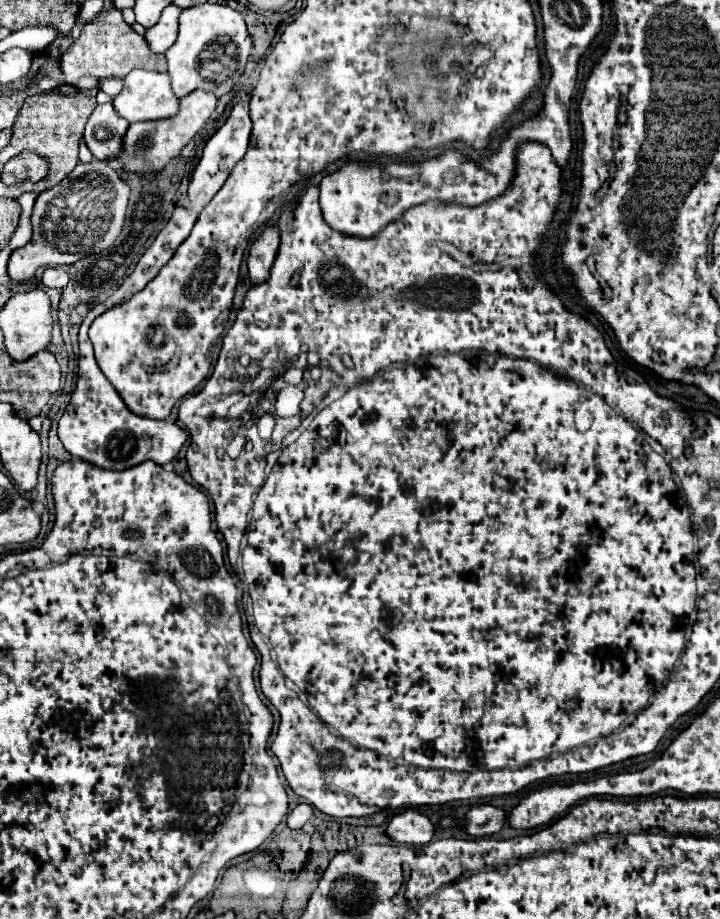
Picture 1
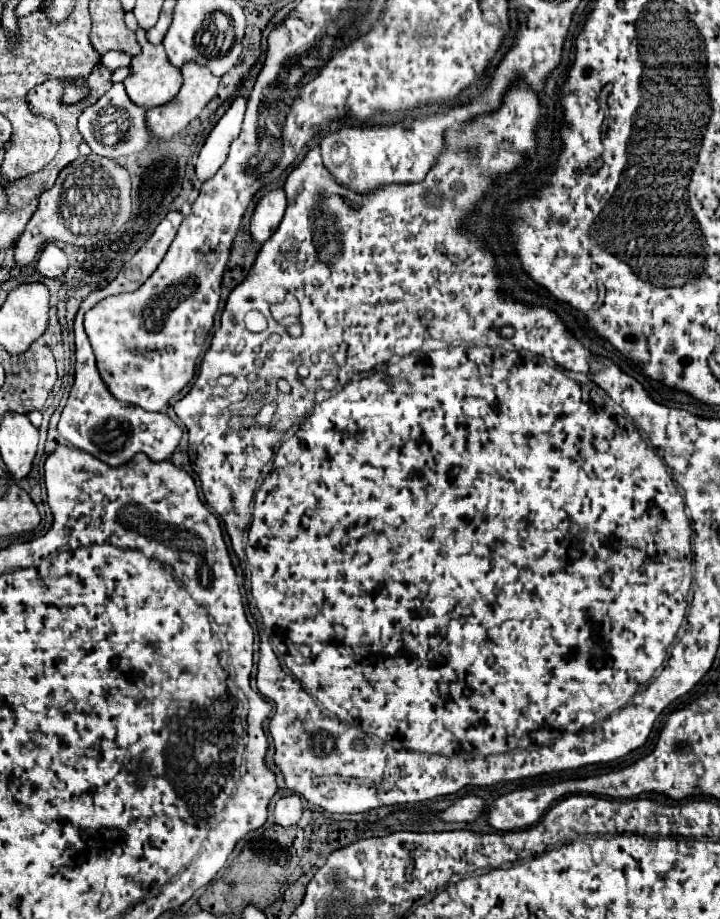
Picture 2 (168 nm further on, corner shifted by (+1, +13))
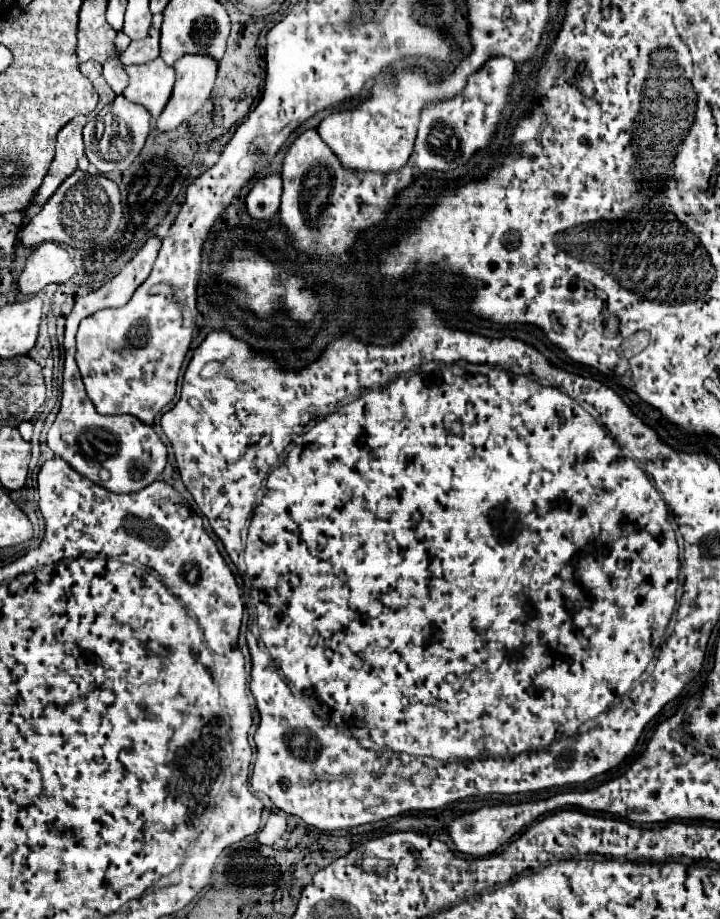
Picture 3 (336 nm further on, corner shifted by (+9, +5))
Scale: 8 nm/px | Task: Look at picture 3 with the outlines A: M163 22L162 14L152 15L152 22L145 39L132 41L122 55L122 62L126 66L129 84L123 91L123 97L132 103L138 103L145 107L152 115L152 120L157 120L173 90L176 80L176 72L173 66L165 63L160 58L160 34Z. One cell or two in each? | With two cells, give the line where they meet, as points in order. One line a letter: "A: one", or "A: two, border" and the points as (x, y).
A: two, border (159, 58), (142, 63), (126, 66)

